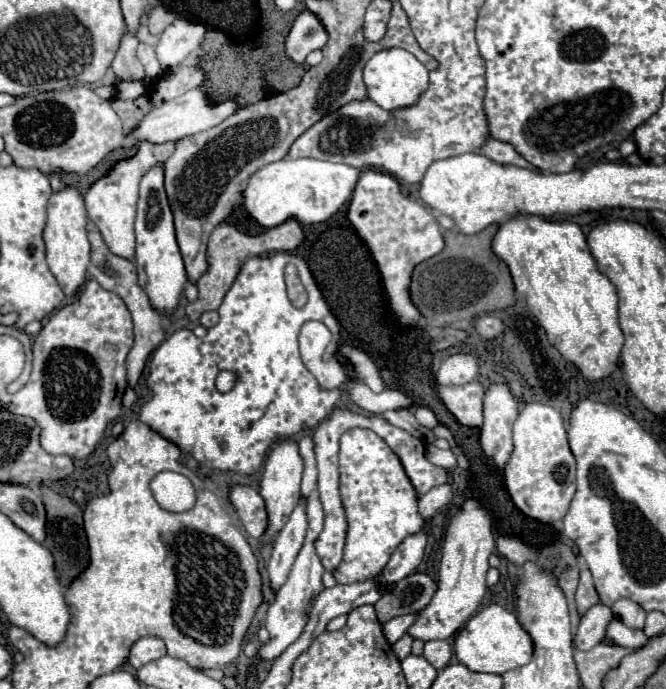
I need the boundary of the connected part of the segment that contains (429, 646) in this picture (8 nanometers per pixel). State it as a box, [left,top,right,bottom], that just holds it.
[424,640,452,670]

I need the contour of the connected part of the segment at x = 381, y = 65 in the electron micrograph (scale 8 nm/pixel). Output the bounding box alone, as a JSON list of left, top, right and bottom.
[364,48,428,110]

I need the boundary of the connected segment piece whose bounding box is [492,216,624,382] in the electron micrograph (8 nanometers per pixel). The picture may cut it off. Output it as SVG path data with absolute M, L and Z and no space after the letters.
M518 216L500 224L492 240L494 252L508 264L514 278L515 294L524 298L538 324L546 330L548 342L576 368L580 374L594 382L608 378L620 368L620 352L624 334L618 326L618 294L614 284L596 268L592 252L588 252L586 236L574 222L548 222L540 216Z

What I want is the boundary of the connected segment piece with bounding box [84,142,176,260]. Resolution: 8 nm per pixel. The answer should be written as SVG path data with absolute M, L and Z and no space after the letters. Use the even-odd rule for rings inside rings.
M168 142L168 144L138 144L136 146L136 154L132 158L126 160L118 160L110 172L106 176L102 176L100 180L96 180L88 192L84 194L84 202L86 202L86 210L88 210L88 218L100 228L104 242L108 244L108 248L122 256L132 260L134 258L134 216L136 216L136 200L138 200L138 182L140 178L156 164L156 162L164 162L168 160L168 156L174 152L176 142Z

